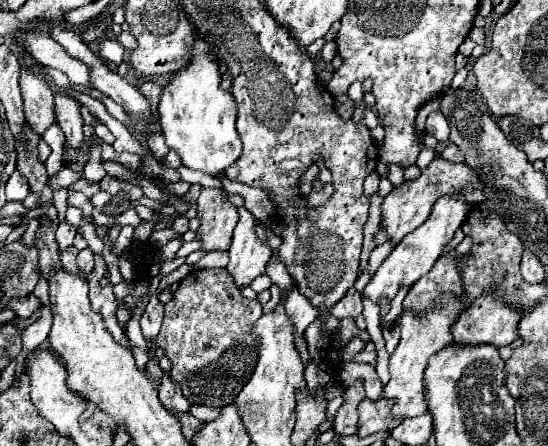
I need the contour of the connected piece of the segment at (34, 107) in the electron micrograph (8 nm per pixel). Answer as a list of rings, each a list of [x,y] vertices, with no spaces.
[[[23,69],[19,77],[21,93],[23,93],[23,103],[25,103],[25,115],[27,115],[27,125],[31,131],[39,137],[57,123],[55,117],[55,101],[53,93],[39,69]]]

